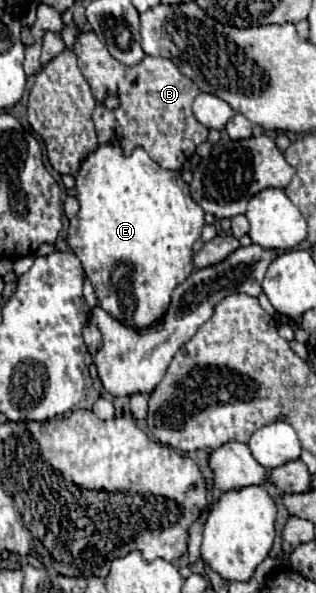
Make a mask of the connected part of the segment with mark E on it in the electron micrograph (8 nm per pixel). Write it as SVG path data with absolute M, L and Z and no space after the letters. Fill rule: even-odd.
M121 137L91 151L83 159L75 181L81 209L69 225L67 241L83 263L85 275L91 281L101 307L119 321L137 329L153 325L153 321L163 317L173 289L193 273L193 243L201 237L205 213L201 213L201 207L189 197L189 185L181 179L179 171L159 167L143 147L135 147L131 155L125 155Z

